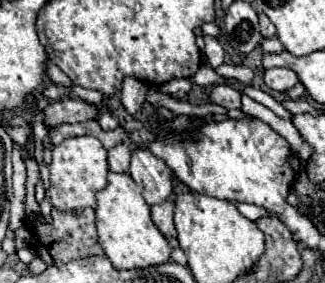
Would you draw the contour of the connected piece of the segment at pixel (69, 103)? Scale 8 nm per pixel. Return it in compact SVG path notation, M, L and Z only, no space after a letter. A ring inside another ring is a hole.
M65 97L61 101L53 101L43 109L43 125L45 127L57 127L63 123L77 123L77 121L87 121L95 119L97 107L89 105L81 99Z

